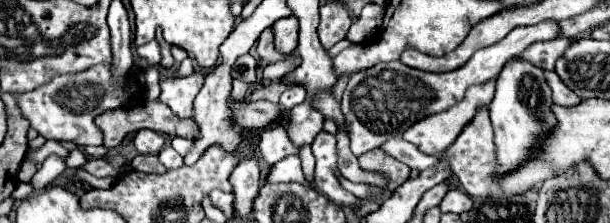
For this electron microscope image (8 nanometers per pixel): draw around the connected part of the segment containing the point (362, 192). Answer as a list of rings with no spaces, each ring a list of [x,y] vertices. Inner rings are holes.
[[[339,174],[339,181],[342,187],[355,195],[357,198],[366,200],[369,197],[369,185],[363,183],[353,183]]]

